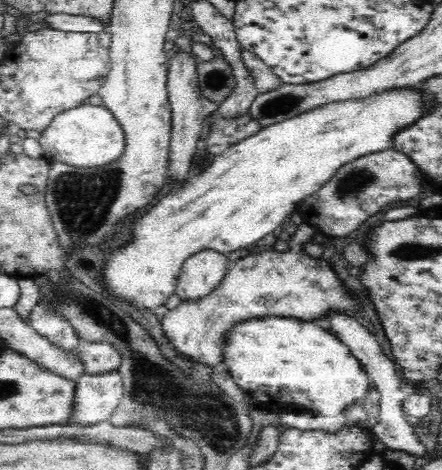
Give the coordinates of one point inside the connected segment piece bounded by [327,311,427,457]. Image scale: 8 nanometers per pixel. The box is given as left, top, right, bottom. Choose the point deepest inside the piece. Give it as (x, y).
(393, 430)

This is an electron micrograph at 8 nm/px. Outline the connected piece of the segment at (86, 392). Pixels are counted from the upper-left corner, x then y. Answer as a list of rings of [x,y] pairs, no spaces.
[[[119,371],[84,374],[76,380],[71,424],[88,426],[108,421],[124,394]]]

